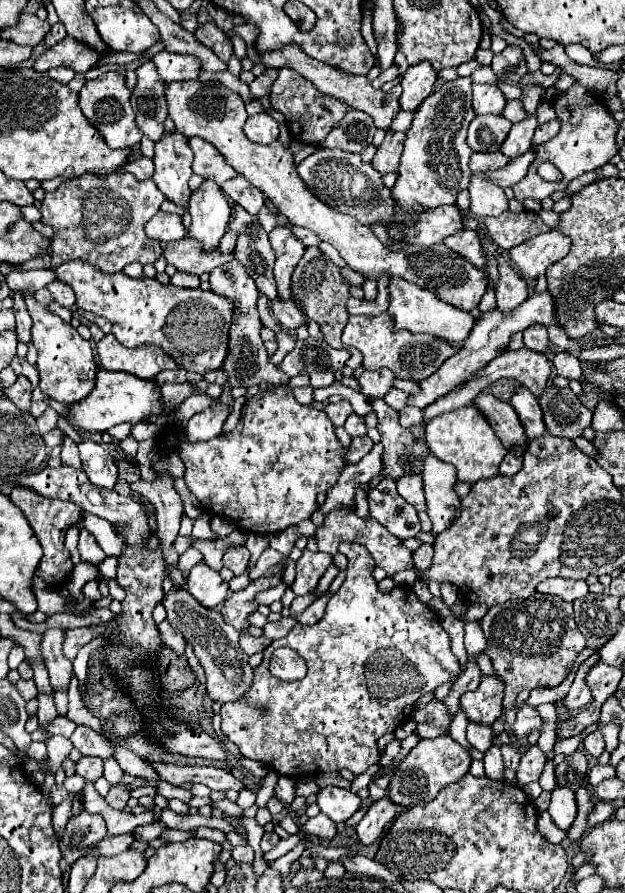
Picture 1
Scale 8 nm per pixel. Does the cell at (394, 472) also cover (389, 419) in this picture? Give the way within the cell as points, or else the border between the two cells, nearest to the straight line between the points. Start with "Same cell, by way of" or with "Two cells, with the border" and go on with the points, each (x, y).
Same cell, by way of (392, 446)

